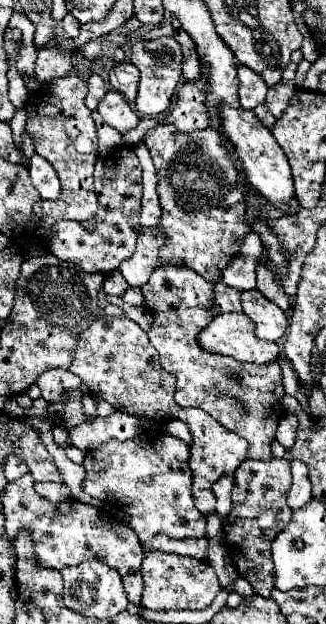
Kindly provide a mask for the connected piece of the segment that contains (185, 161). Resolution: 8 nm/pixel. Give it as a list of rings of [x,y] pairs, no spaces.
[[[157,125],[145,133],[143,143],[147,145],[147,149],[153,157],[153,163],[157,167],[157,177],[159,177],[157,195],[159,195],[161,209],[163,209],[161,235],[157,235],[151,229],[141,229],[133,257],[123,261],[123,265],[119,265],[121,275],[127,279],[127,283],[131,287],[141,287],[143,283],[147,283],[147,279],[155,267],[159,267],[163,261],[175,261],[175,263],[183,263],[183,265],[191,267],[193,271],[197,271],[199,275],[203,275],[209,281],[219,281],[223,275],[221,271],[235,257],[235,245],[239,249],[239,241],[243,239],[245,233],[251,231],[245,225],[243,195],[235,187],[237,169],[227,159],[227,153],[221,145],[219,135],[211,127],[207,127],[203,131],[181,133],[173,125]]]

